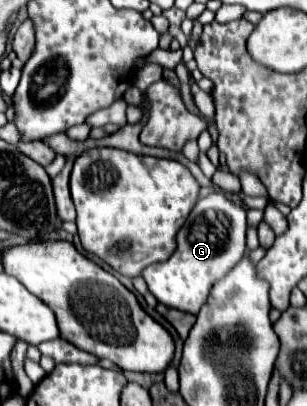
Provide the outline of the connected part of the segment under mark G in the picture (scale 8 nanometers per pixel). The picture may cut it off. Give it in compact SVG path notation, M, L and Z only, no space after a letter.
M213 192L201 198L177 234L177 248L173 256L167 262L153 264L143 270L149 292L165 306L197 314L205 304L213 284L227 276L231 268L245 256L245 216L247 212L229 202L223 194Z

